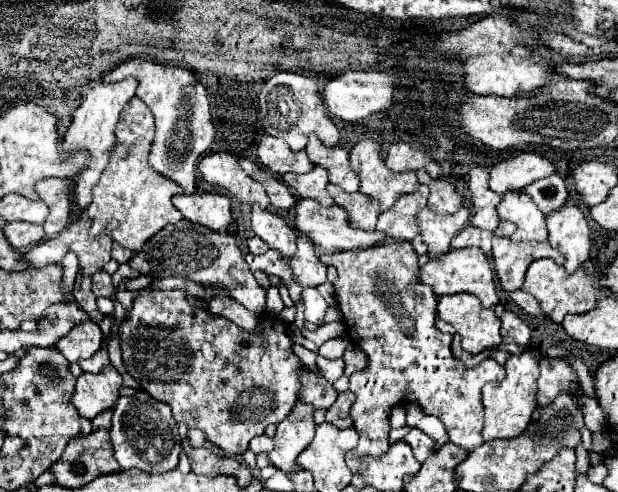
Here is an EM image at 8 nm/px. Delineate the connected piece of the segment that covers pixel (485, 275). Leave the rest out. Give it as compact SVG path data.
M477 247L451 249L447 255L429 259L429 263L425 263L425 265L421 267L419 279L421 279L425 285L431 285L437 297L467 291L467 293L477 295L477 297L481 299L481 305L483 305L485 309L491 309L493 305L499 303L497 285L495 285L495 273L493 273L493 269L491 269L491 265L489 265L489 257L487 257L481 249L477 249Z

